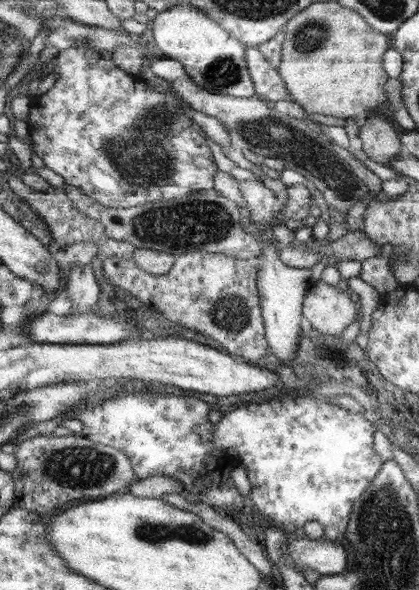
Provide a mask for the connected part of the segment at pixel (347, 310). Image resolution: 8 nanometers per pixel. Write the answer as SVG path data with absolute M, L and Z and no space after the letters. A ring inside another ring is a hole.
M318 280L314 282L311 290L306 295L303 304L303 316L311 326L320 334L336 335L344 332L359 316L359 304L356 297L347 291L342 291L336 286Z

